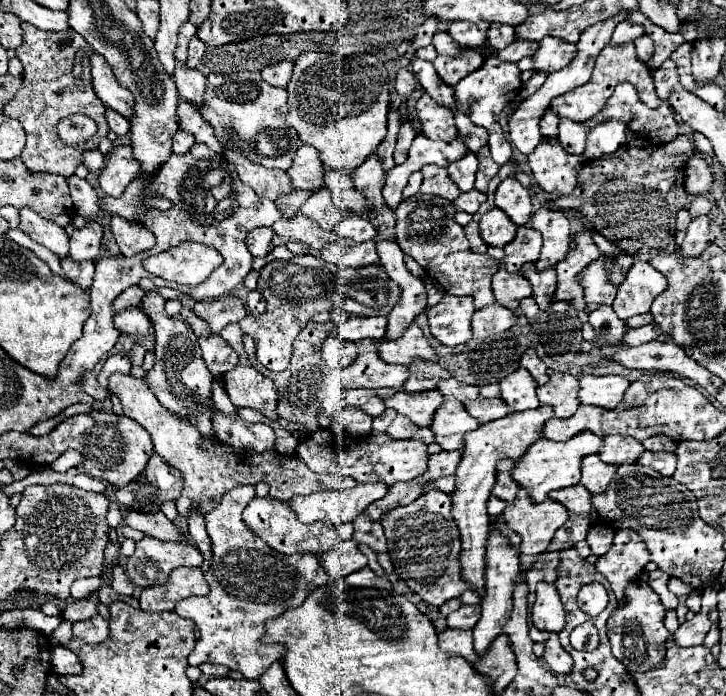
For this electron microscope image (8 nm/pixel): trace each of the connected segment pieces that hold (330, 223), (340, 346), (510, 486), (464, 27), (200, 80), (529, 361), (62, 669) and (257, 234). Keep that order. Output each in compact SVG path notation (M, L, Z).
M319 189L315 191L303 205L301 205L301 213L315 219L323 229L333 231L335 223L339 223L343 217L351 215L351 211L341 211L333 205L333 197L329 189Z
M327 335L321 343L321 357L327 363L329 369L339 369L345 365L351 365L357 355L357 345L353 341L343 341L333 335Z
M511 469L497 473L497 485L495 485L495 489L493 489L493 495L495 495L495 497L505 499L505 501L513 501L517 489L519 489L519 485L517 485L517 481L513 479Z
M453 21L449 25L449 35L461 43L461 45L475 45L481 47L487 41L487 29L489 23L463 23L463 21Z
M177 63L173 79L177 83L179 97L185 97L189 103L193 103L197 107L201 107L205 103L203 95L205 95L205 89L207 89L207 77L201 71L187 69L185 65Z
M523 353L523 357L521 357L521 367L525 367L525 369L533 375L533 379L537 381L537 385L547 383L547 379L549 379L547 365L545 365L545 363L543 363L543 359L539 359L537 355Z
M53 645L51 665L57 675L79 675L83 671L83 665L81 665L77 653L63 645Z
M257 227L247 235L247 247L253 253L253 257L269 253L269 245L271 245L273 235L275 235L275 231L271 227Z

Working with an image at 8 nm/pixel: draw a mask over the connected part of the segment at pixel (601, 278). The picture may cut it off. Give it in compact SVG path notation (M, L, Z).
M605 255L591 261L579 275L577 281L583 287L585 303L603 303L611 305L617 295L617 287L609 279L611 267L607 267Z

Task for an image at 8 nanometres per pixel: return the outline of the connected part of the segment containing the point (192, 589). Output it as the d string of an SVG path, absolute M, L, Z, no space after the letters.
M179 567L165 585L143 589L139 603L141 609L149 613L171 611L181 599L191 595L209 595L209 585L199 567Z

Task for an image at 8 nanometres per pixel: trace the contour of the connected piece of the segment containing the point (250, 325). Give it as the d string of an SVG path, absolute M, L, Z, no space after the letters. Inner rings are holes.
M295 255L287 261L275 259L267 263L257 281L257 291L267 301L267 311L261 315L247 315L239 321L241 329L255 339L257 359L269 371L285 371L291 353L293 339L319 311L333 311L335 307L345 307L347 315L387 315L399 299L399 287L391 283L383 265L365 267L335 267L315 255Z

